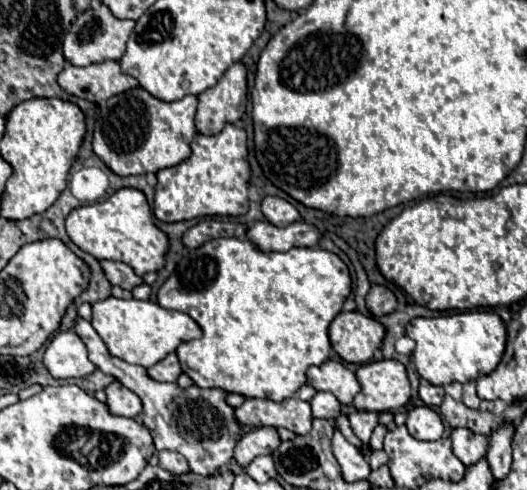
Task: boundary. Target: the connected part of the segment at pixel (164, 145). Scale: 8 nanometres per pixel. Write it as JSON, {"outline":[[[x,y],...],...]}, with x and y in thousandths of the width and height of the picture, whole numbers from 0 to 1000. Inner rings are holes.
{"outline":[[[269,176],[213,196],[194,212],[178,257],[178,310],[224,359],[281,355],[334,339],[349,331],[364,310],[361,290],[372,273],[372,216],[372,196],[349,196],[334,208],[311,208],[292,200]]]}

